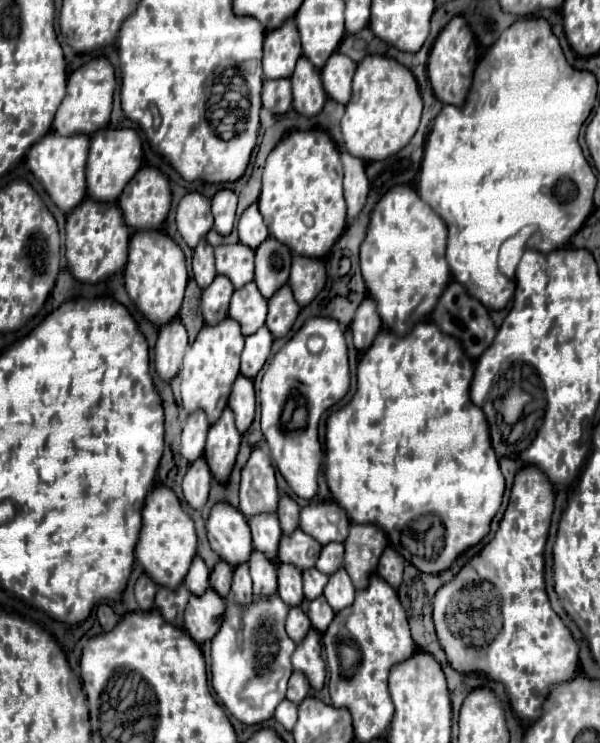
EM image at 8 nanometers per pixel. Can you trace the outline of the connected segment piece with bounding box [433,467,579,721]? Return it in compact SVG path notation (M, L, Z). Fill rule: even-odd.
M523 467L515 477L497 535L433 597L437 639L449 665L459 673L481 671L493 681L503 683L511 707L521 721L537 721L551 687L571 681L579 663L579 647L571 631L551 609L545 593L543 551L553 501L553 485L545 481L545 475L539 469ZM453 605L481 605L481 609L467 621L467 613L457 613Z

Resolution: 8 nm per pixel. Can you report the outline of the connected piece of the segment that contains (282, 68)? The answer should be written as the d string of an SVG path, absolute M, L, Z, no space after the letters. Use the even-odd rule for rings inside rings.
M285 21L281 29L275 29L273 33L265 35L263 45L265 79L291 77L299 57L301 57L301 43L293 21Z

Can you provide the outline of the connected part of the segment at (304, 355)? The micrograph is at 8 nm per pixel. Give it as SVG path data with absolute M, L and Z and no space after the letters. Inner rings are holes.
M313 317L289 339L281 351L271 359L261 381L261 431L269 445L269 453L287 485L301 499L313 499L317 495L317 475L323 461L323 449L319 441L319 421L323 413L339 403L351 387L351 373L347 363L347 345L343 327L335 319ZM321 335L325 347L313 355L307 351L307 339Z

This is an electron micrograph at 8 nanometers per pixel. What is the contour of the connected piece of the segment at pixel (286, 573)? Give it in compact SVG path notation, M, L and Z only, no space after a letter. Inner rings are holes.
M281 563L277 569L279 575L279 597L289 605L289 607L299 607L305 599L303 595L303 585L301 585L301 571L293 565Z

